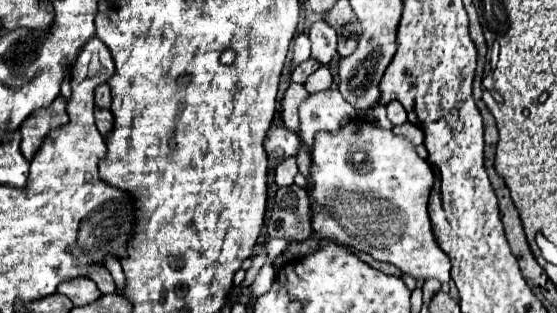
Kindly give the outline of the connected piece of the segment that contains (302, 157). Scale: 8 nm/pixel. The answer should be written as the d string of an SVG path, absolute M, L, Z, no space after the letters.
M301 146L299 148L299 152L297 152L297 166L299 166L299 172L309 180L309 176L307 176L307 166L311 166L311 162L309 162L309 154L307 154L309 150L305 148L305 146Z

